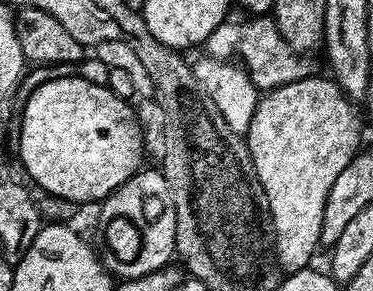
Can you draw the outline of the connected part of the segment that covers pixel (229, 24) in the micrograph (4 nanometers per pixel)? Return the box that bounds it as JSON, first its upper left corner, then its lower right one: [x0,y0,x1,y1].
[204,16,313,92]

